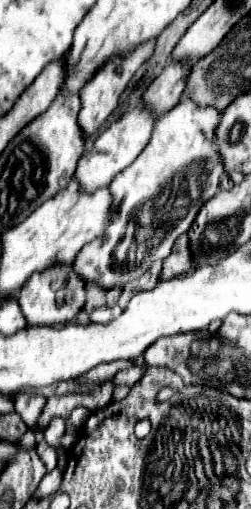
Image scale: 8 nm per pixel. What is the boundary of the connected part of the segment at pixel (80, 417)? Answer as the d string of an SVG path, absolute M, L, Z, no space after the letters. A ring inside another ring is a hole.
M77 407L70 414L69 421L72 424L74 424L75 427L80 429L82 425L84 426L84 423L88 417L89 417L89 410L87 408Z

